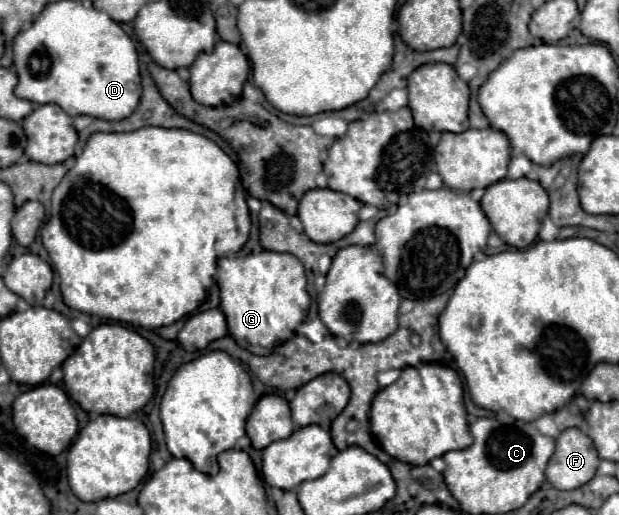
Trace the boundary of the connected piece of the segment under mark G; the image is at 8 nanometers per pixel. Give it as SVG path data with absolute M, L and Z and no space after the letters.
M262 250L260 254L248 256L222 256L218 260L218 286L220 286L220 310L226 316L230 336L248 352L266 356L274 346L290 340L296 326L306 318L310 308L310 294L306 290L306 274L302 262L292 254Z

